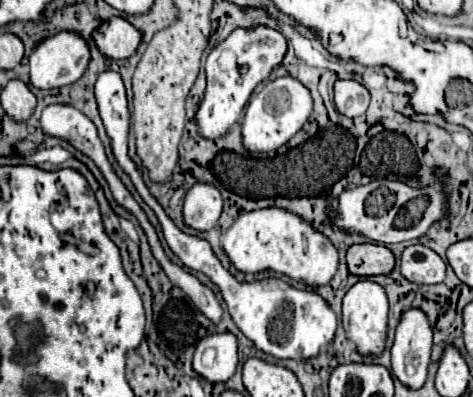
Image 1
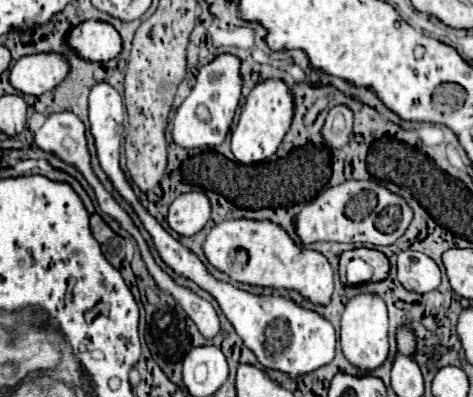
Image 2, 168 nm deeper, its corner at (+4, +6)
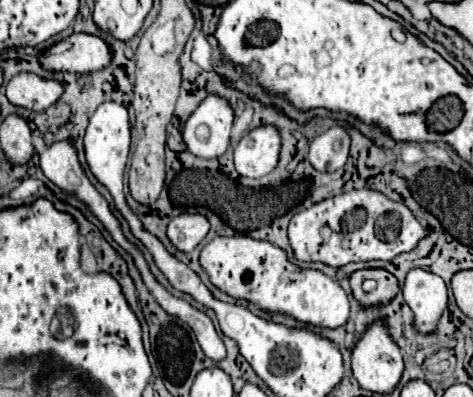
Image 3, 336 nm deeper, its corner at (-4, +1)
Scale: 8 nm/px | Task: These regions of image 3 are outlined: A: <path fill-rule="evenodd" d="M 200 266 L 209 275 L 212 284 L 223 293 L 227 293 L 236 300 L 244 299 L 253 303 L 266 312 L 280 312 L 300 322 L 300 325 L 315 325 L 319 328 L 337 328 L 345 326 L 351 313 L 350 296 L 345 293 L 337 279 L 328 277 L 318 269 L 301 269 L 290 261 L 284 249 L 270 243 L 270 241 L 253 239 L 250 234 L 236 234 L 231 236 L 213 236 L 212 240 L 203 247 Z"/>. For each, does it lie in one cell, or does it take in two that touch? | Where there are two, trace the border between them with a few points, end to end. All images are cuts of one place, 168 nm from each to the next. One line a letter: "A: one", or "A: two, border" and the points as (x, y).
A: one

